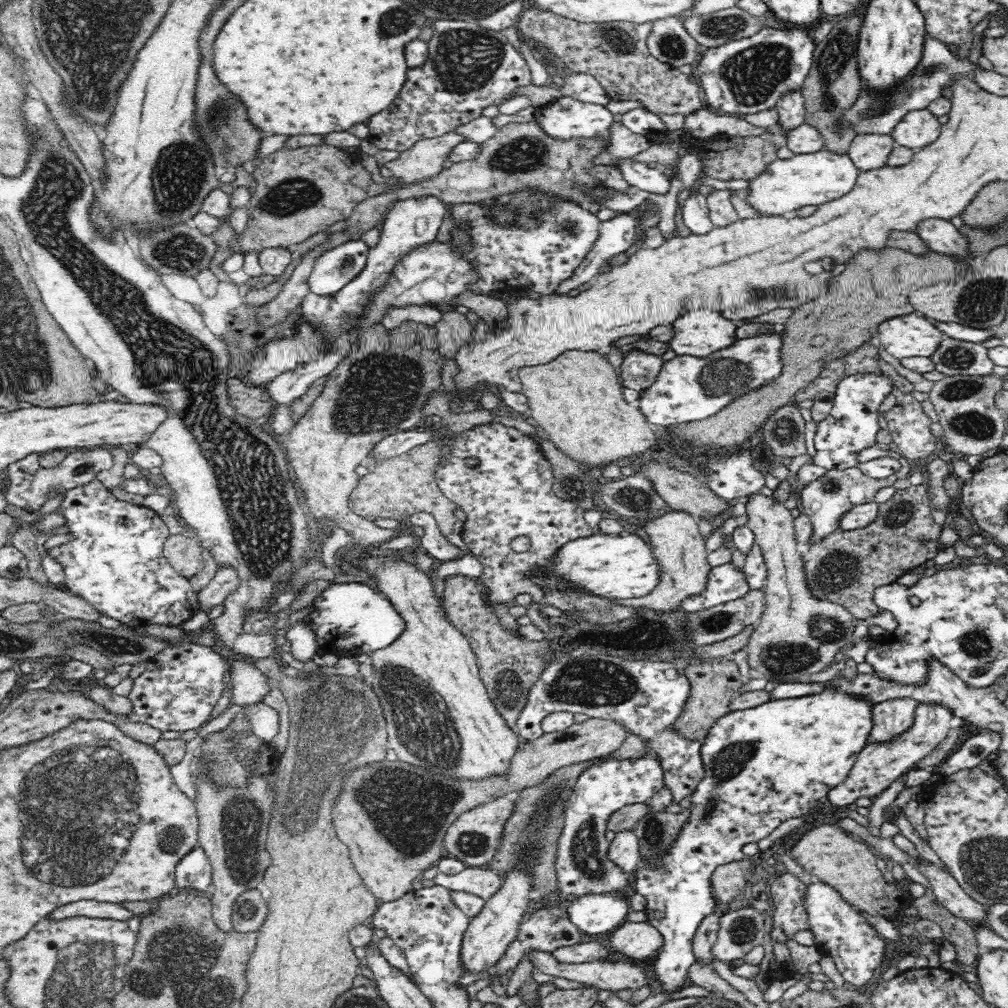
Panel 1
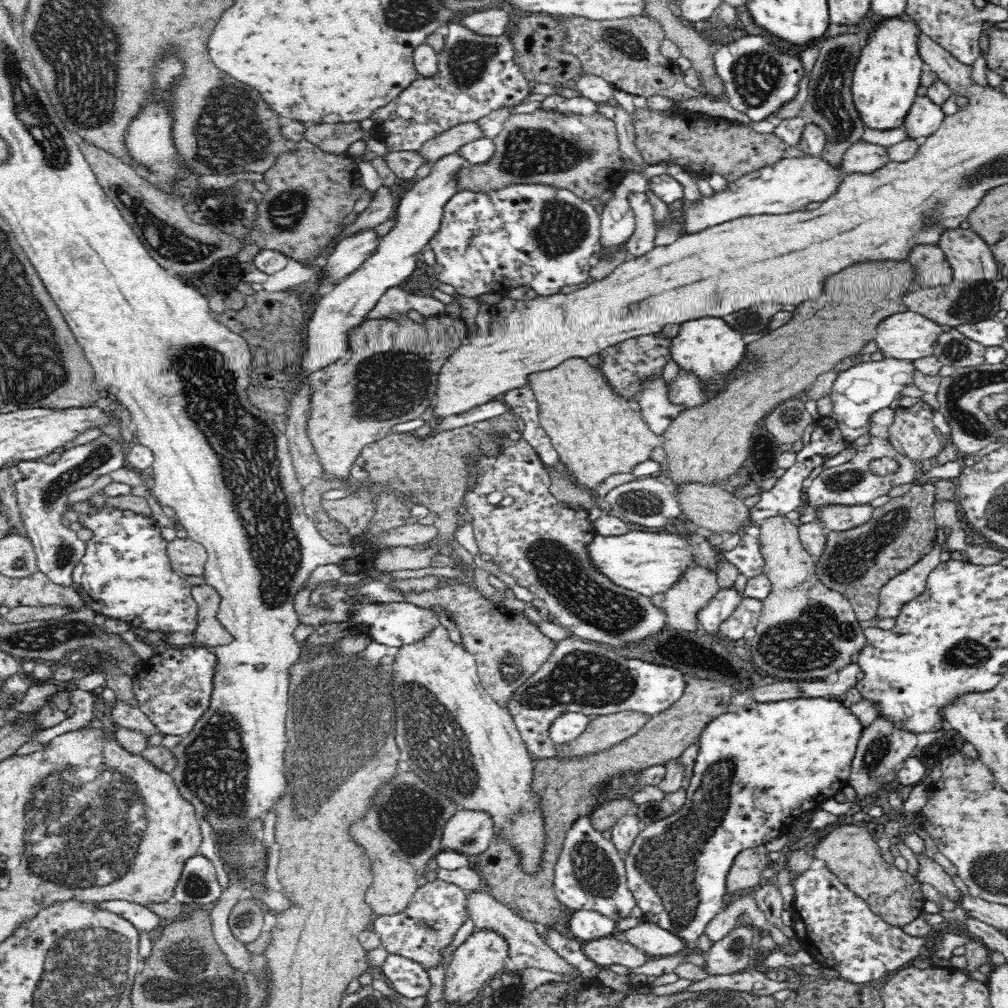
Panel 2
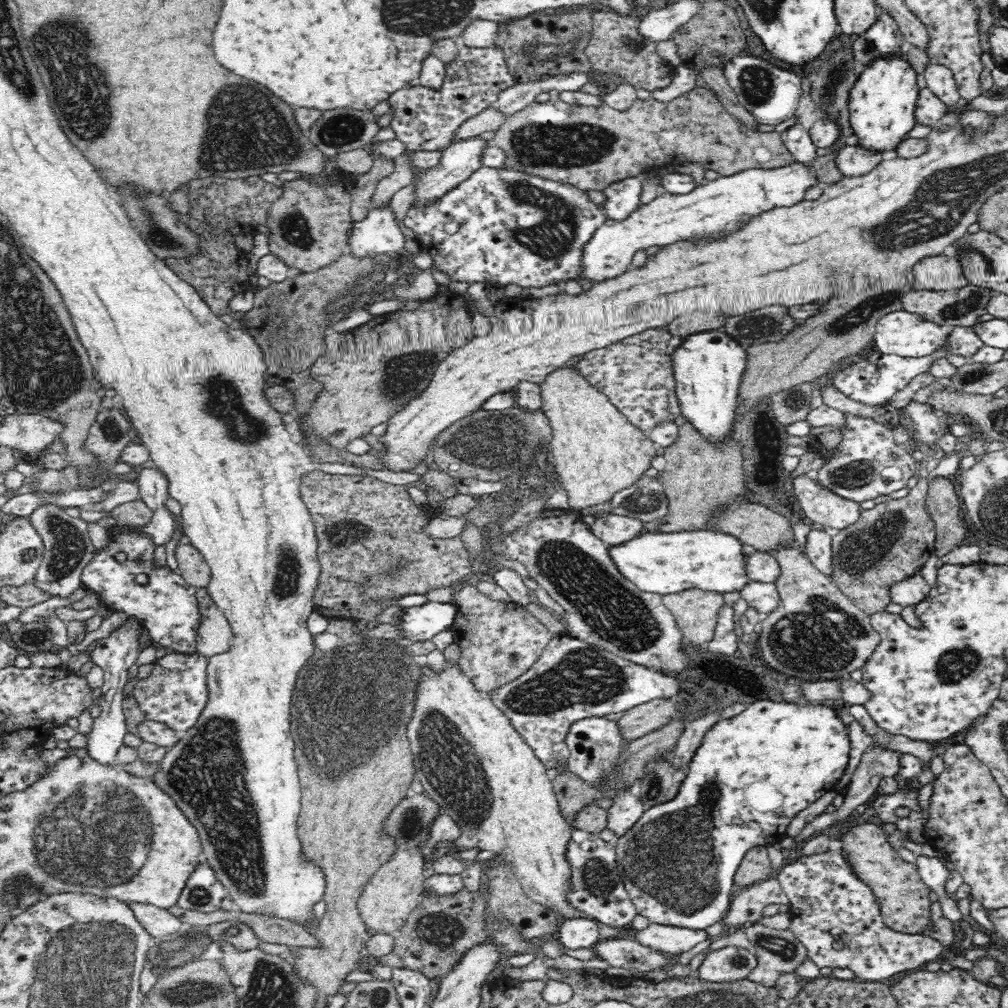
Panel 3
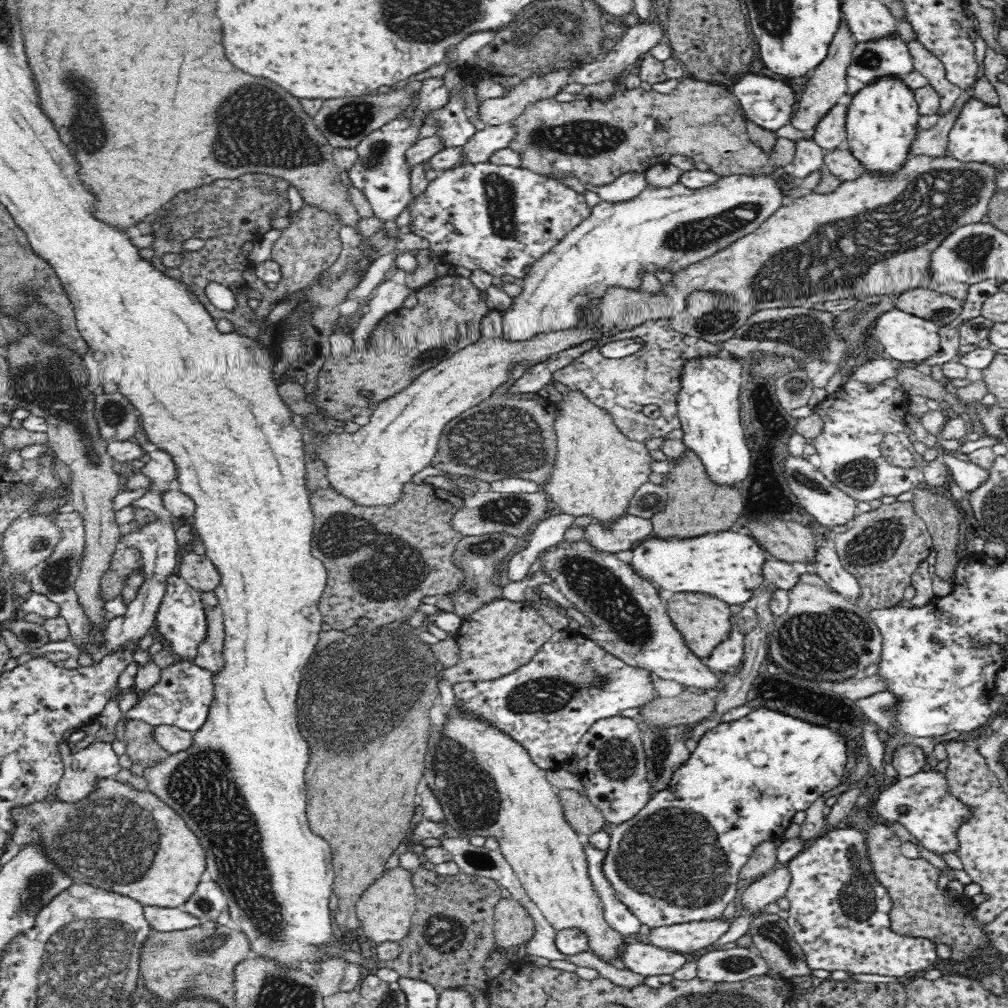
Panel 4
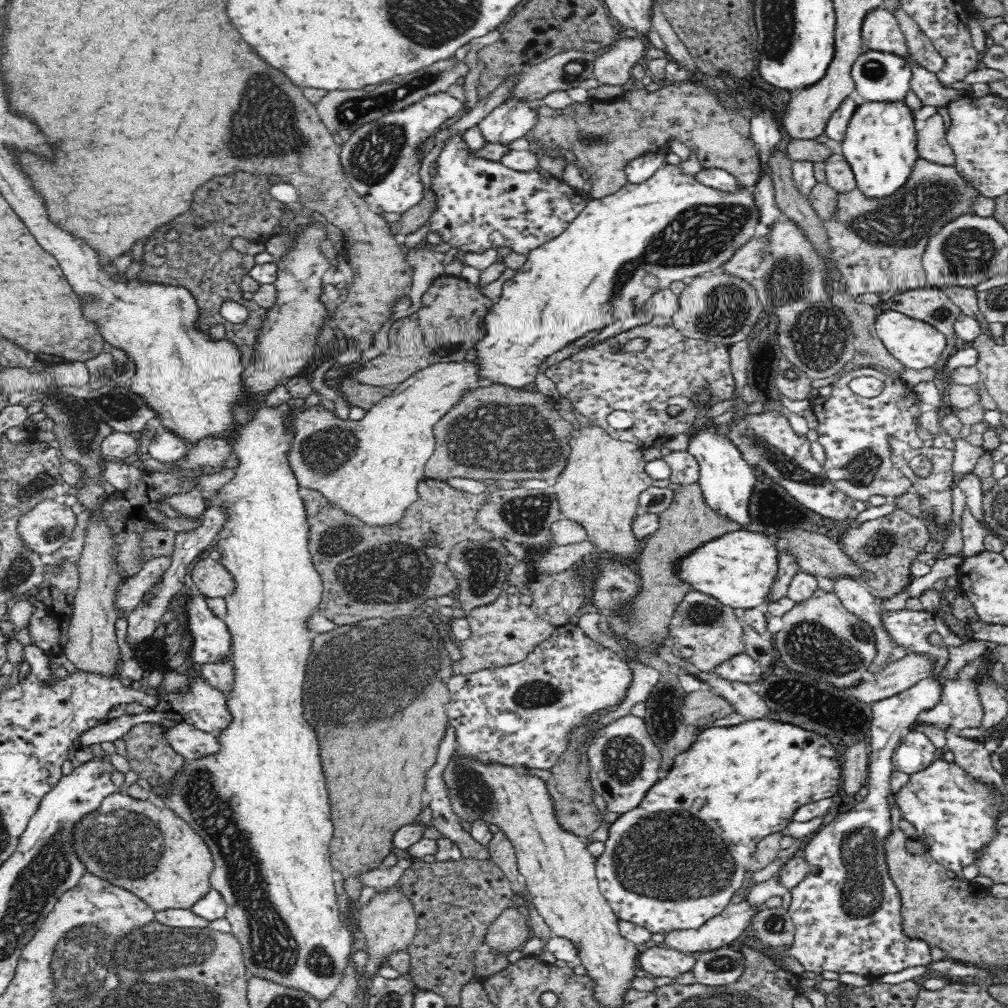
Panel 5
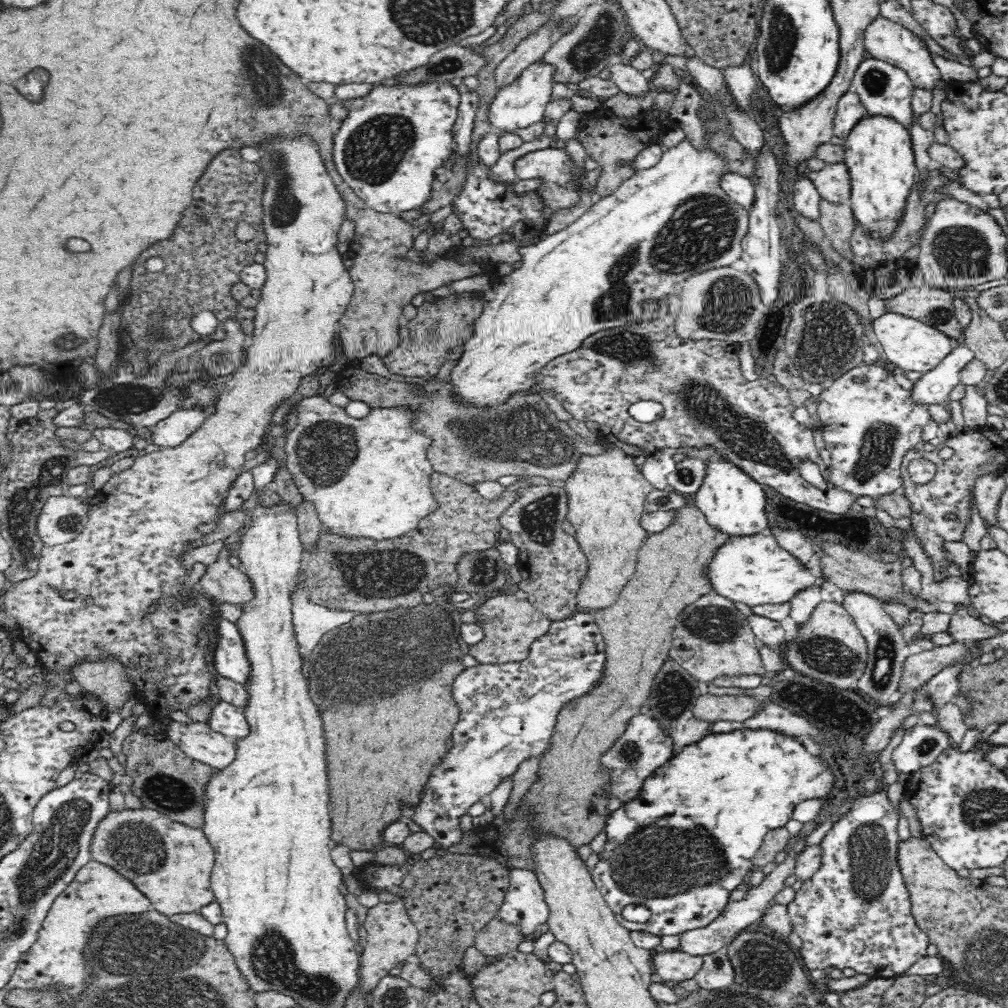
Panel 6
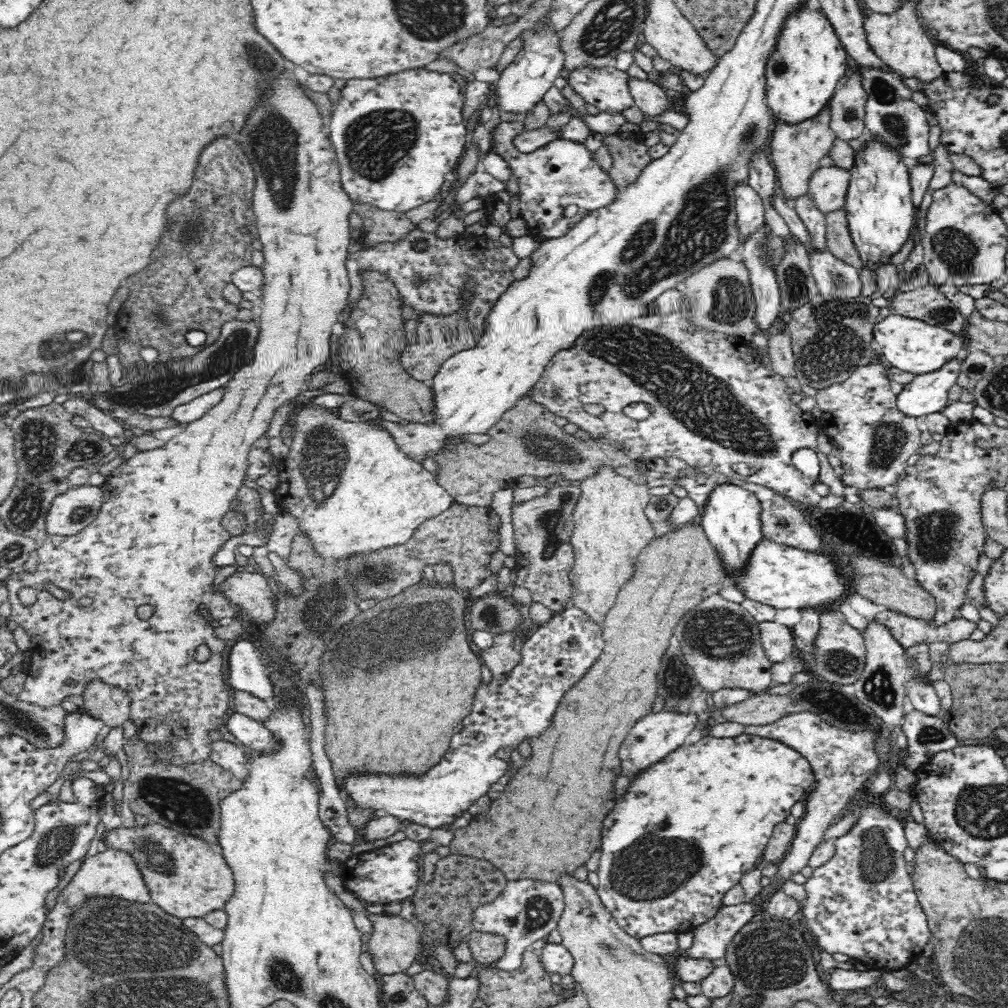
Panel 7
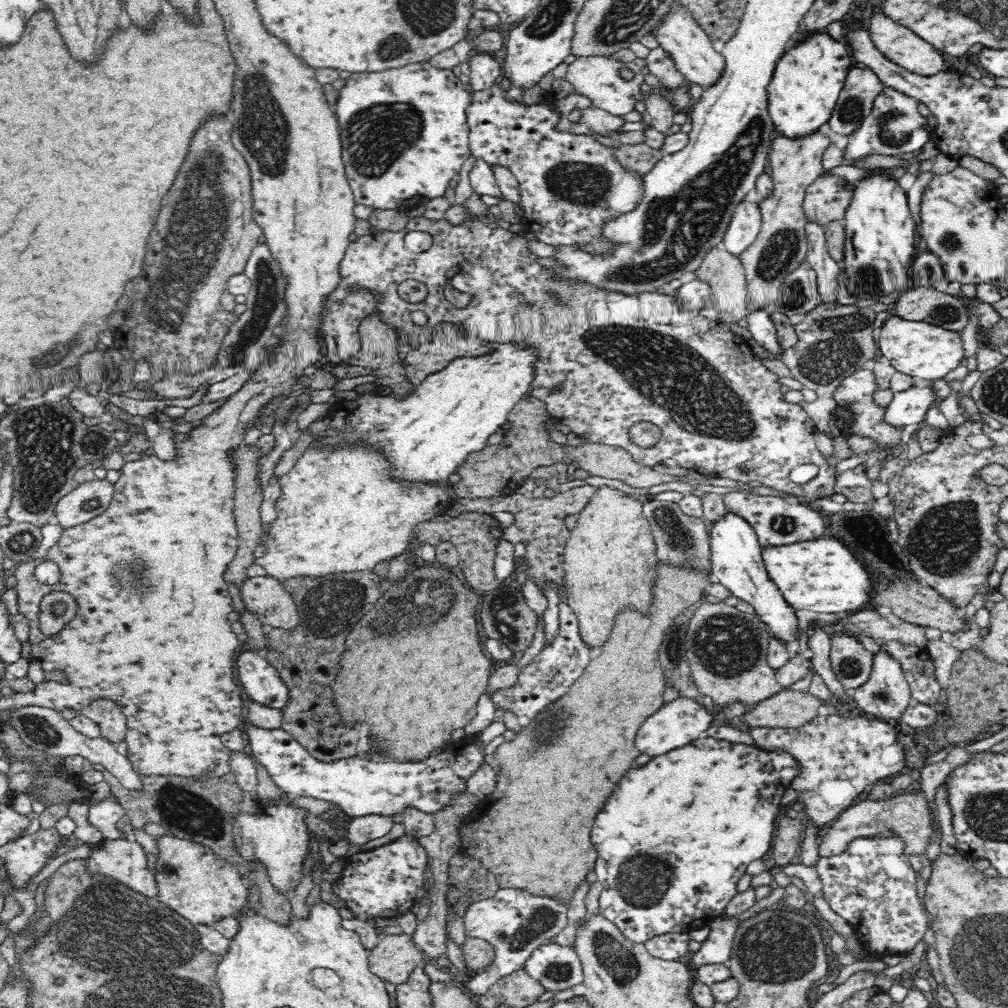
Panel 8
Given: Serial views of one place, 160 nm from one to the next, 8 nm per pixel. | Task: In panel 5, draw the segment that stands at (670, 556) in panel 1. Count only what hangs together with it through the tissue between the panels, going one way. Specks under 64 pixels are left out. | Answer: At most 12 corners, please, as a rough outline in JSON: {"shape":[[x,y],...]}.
{"shape":[[694,590],[676,608],[671,645],[696,673],[748,654],[734,608]]}

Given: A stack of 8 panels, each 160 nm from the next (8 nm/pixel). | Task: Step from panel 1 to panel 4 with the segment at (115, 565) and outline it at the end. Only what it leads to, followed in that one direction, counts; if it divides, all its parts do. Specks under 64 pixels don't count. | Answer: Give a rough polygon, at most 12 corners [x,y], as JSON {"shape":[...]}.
{"shape":[[170,576],[155,626],[194,662],[208,640],[201,591]]}

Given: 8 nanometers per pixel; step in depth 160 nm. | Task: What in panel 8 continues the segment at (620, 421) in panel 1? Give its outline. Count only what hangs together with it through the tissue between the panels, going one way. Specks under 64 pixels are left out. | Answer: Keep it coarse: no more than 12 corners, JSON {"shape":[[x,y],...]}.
{"shape":[[600,486],[564,549],[594,653],[648,616],[659,561],[641,502]]}

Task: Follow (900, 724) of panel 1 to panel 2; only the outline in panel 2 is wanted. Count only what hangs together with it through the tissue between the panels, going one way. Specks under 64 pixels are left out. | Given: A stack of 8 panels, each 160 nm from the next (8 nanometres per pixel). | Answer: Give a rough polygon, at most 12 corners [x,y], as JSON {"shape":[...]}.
{"shape":[[877,720],[862,732],[846,782],[862,807],[918,748]]}

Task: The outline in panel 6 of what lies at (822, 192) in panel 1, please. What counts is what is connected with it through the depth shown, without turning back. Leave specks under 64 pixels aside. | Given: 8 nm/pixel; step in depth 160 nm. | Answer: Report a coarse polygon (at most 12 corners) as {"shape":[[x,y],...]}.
{"shape":[[732,134],[690,137],[519,248],[447,376],[526,393],[596,331],[742,256]]}

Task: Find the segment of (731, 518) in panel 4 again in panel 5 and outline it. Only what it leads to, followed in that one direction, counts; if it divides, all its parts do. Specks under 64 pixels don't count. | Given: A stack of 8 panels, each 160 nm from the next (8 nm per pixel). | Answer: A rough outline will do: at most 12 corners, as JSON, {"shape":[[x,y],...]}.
{"shape":[[698,482],[674,487],[641,542],[639,589],[601,613],[642,664],[671,644],[669,624],[692,583],[680,562],[740,529],[707,508]]}

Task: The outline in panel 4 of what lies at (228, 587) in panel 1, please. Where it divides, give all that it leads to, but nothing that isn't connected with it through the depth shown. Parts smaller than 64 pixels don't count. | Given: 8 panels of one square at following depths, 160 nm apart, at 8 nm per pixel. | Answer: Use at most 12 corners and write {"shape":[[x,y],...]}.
{"shape":[[214,591],[201,592],[208,640],[193,663],[216,676],[222,657],[224,614]]}

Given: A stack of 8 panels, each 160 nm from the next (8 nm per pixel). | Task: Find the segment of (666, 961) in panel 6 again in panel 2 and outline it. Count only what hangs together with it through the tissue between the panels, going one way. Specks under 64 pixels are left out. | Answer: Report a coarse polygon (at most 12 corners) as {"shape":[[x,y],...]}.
{"shape":[[619,936],[592,940],[582,954],[600,966],[640,968],[652,958]]}

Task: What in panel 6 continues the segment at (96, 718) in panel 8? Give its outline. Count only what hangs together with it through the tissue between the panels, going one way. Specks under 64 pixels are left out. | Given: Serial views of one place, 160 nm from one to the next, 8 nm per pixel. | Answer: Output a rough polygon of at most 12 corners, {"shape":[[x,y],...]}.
{"shape":[[116,660],[80,665],[73,675],[105,714],[122,710],[132,684]]}

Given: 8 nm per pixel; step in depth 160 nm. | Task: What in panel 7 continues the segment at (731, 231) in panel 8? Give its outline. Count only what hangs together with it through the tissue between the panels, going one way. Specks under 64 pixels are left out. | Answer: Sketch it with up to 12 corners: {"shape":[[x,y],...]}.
{"shape":[[748,185],[735,193],[740,244],[766,227],[763,199]]}

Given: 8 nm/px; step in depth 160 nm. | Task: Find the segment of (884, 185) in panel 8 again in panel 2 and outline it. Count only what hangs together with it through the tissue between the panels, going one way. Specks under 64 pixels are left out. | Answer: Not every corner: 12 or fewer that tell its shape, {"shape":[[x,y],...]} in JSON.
{"shape":[[915,22],[868,34],[851,84],[865,128],[904,126],[926,68]]}

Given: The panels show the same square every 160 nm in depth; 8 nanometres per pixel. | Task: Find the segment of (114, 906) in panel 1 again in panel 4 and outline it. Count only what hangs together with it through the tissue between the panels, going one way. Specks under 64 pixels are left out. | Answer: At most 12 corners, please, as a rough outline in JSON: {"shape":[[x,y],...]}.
{"shape":[[145,907],[153,931],[186,930],[200,924],[181,907]]}

